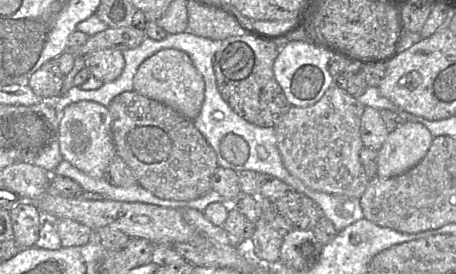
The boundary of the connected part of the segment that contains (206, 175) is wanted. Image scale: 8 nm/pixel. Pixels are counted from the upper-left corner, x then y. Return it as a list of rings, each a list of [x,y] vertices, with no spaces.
[[[134,90],[115,97],[107,108],[112,117],[111,132],[116,155],[132,170],[138,185],[158,198],[177,201],[195,200],[212,190],[212,177],[219,167],[217,156],[192,120]]]

